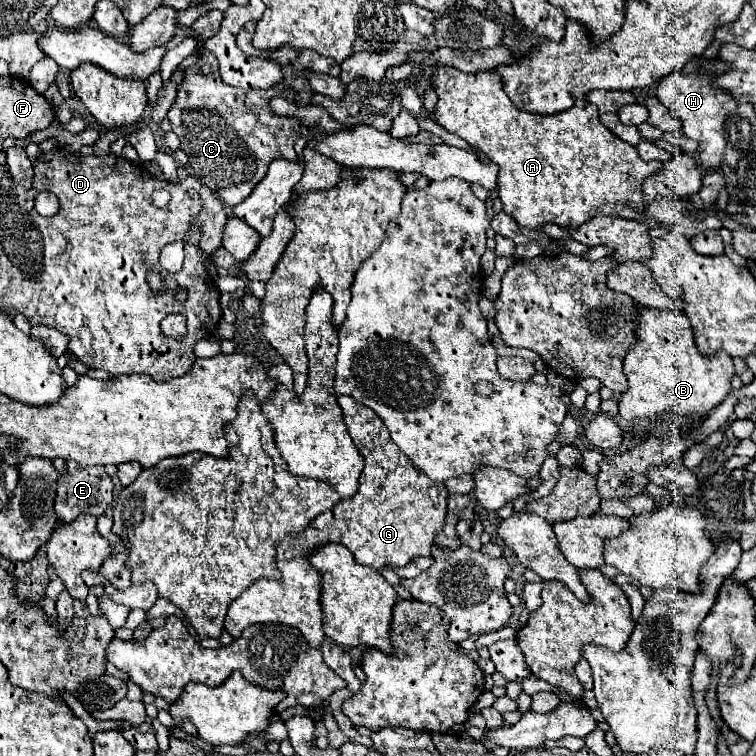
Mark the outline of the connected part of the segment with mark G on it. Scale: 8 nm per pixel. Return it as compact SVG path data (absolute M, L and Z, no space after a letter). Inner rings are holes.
M349 395L339 397L337 401L341 405L347 431L365 461L359 477L359 489L351 499L339 501L331 511L317 515L317 519L313 519L299 535L285 535L275 547L277 559L285 561L291 557L307 557L307 553L313 553L325 543L345 545L359 565L373 569L403 567L417 555L429 557L431 543L435 543L435 535L441 531L447 513L449 491L445 483L435 483L423 475L423 471L419 471L407 455L391 443L387 427L369 407L363 407L363 403Z

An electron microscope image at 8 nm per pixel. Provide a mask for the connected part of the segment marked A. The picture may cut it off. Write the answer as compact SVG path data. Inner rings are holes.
M437 67L431 75L431 87L437 93L437 107L435 117L441 127L449 133L459 135L471 147L485 153L493 163L499 165L499 179L497 179L497 193L503 203L503 211L511 215L521 227L537 229L543 223L555 223L559 227L573 227L577 229L587 219L595 215L615 215L637 222L646 222L649 227L661 227L635 209L645 205L641 183L645 177L659 171L659 161L643 161L637 155L637 149L613 135L601 121L599 111L585 99L577 99L575 105L563 113L555 115L535 115L527 113L513 105L513 101L503 91L503 81L499 73L485 71L485 73L461 73L453 67ZM633 203L635 209L627 207Z

